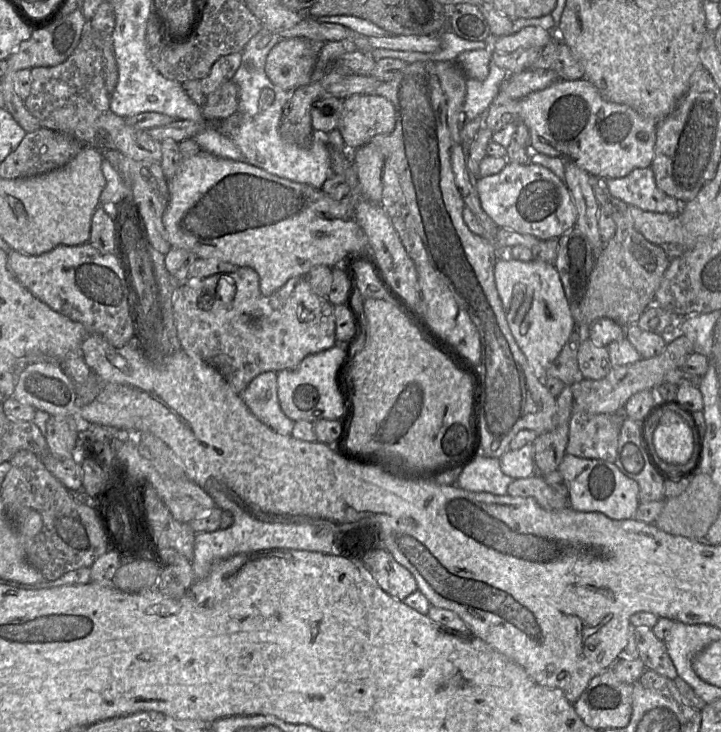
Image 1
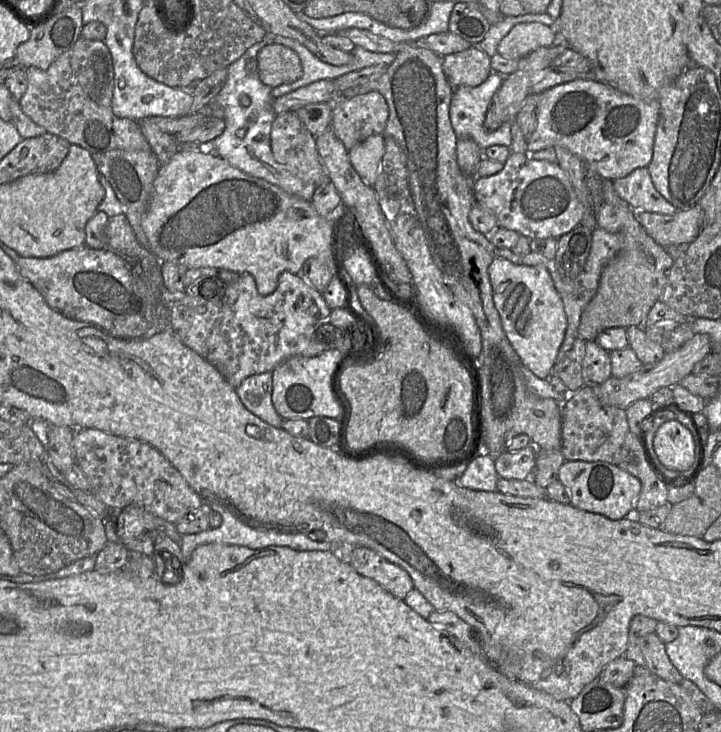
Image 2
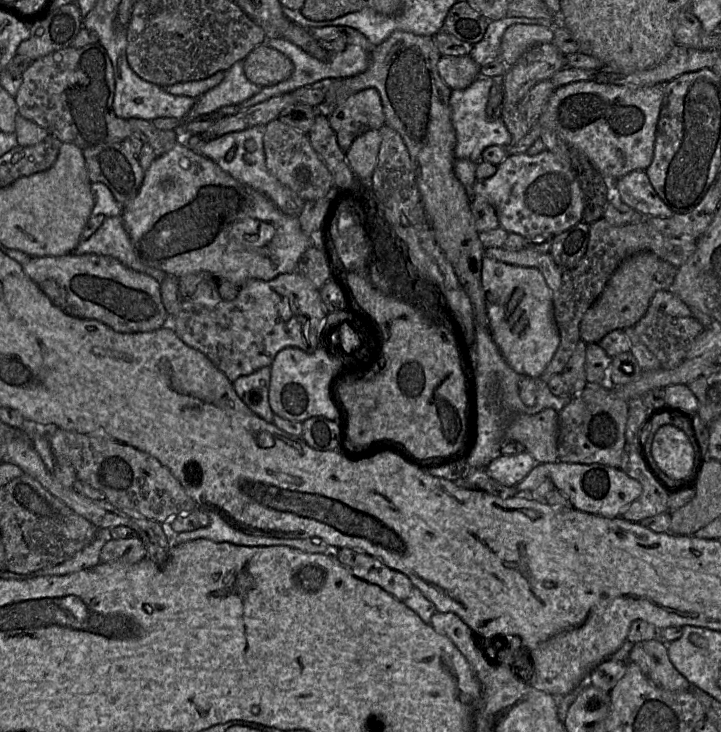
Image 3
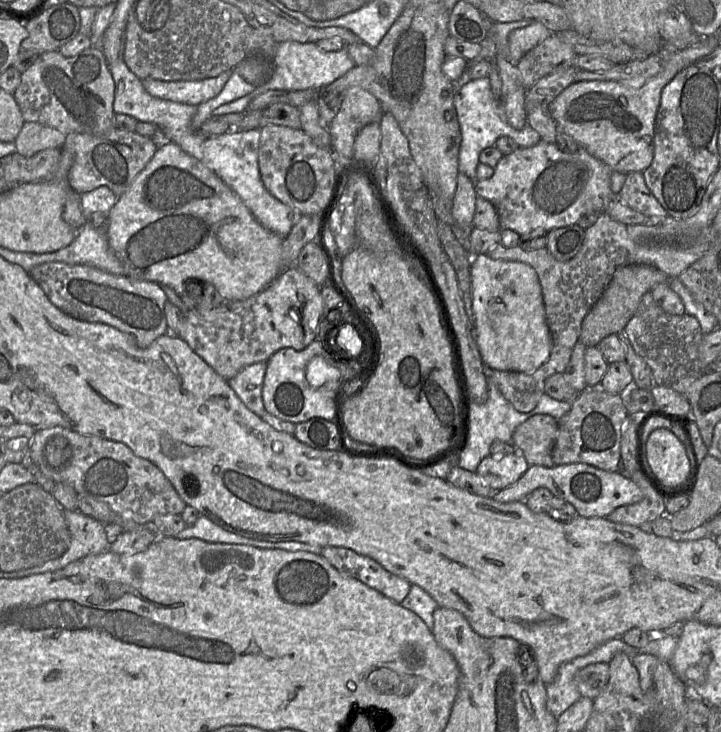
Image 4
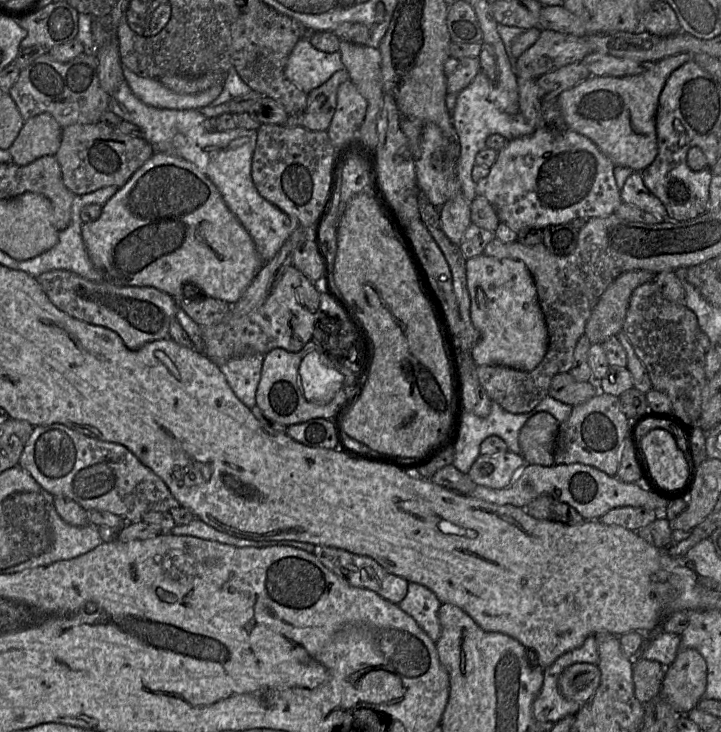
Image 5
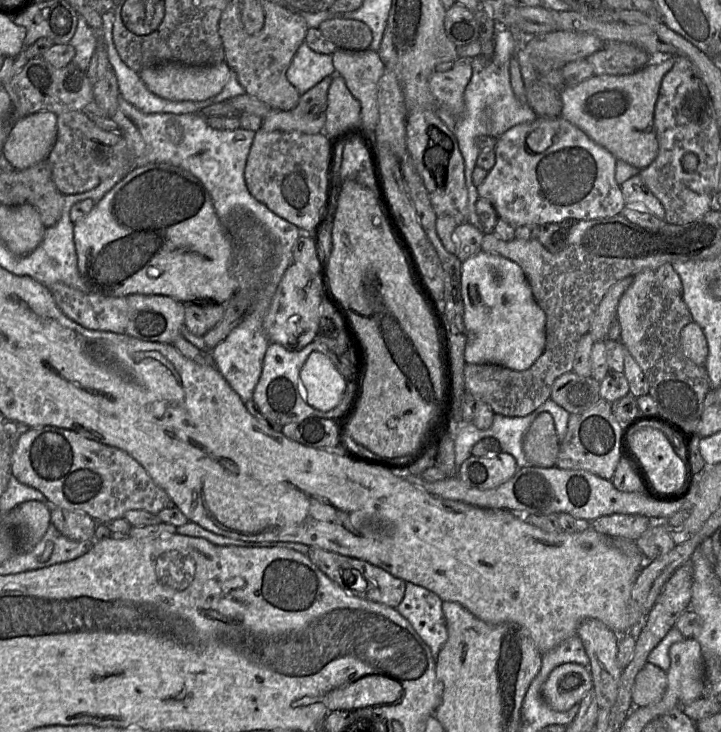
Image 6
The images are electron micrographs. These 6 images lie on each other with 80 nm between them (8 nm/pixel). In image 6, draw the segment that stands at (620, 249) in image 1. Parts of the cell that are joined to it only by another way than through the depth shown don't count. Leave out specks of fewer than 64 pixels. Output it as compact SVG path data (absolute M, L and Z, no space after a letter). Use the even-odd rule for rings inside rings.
M628 276L614 284L599 303L590 323L589 334L595 342L604 341L612 323L617 319L617 307L621 296L632 284L634 276Z

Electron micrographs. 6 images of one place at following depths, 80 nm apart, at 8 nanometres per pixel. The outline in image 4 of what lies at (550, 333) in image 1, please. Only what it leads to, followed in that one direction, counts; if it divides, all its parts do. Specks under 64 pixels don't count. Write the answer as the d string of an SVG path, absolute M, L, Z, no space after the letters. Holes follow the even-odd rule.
M481 254L472 256L470 282L476 321L475 342L484 366L500 371L535 372L548 360L552 348L542 289L536 271L526 263L496 260Z

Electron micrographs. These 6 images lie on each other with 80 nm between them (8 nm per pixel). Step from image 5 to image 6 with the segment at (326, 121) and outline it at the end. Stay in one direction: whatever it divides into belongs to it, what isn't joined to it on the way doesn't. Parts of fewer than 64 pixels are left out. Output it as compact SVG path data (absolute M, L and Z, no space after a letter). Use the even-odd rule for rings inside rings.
M329 75L302 94L292 110L272 109L262 119L261 129L266 132L321 133L326 122L327 94L332 80L333 76Z

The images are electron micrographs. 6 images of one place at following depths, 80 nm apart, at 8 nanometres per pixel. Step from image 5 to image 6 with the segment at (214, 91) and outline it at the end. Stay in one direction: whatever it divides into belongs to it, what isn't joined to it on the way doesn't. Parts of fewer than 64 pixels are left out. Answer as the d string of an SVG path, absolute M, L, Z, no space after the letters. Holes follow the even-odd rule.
M114 9L102 14L103 39L107 46L108 60L115 71L120 95L140 111L152 113L188 114L199 113L213 104L213 97L203 101L171 101L148 90L139 73L129 68L121 59L114 41Z

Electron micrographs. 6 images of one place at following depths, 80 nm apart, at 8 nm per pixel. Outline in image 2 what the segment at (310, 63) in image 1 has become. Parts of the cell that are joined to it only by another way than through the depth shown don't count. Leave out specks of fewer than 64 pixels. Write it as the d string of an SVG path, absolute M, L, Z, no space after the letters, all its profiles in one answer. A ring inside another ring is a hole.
M267 44L257 55L257 72L261 82L271 88L298 80L303 73L299 56L281 44Z

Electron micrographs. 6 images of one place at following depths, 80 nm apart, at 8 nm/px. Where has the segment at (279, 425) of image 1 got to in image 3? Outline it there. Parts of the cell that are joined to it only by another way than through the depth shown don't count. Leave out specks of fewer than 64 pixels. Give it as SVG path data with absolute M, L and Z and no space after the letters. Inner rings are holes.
M262 367L243 375L232 382L233 388L243 403L256 415L272 423L274 413L269 405L271 368Z

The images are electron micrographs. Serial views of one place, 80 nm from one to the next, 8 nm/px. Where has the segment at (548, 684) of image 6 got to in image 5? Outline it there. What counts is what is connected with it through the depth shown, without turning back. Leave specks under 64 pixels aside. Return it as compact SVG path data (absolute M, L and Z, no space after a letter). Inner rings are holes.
M575 663L560 674L558 689L569 700L588 703L600 684L600 678L597 664Z

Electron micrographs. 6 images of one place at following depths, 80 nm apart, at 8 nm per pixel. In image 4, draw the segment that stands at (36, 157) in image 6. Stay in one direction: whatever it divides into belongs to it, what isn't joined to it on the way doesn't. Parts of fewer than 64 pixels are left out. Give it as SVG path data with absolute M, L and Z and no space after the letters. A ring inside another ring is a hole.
M25 122L15 139L16 152L31 157L46 149L61 149L66 135L37 122Z

